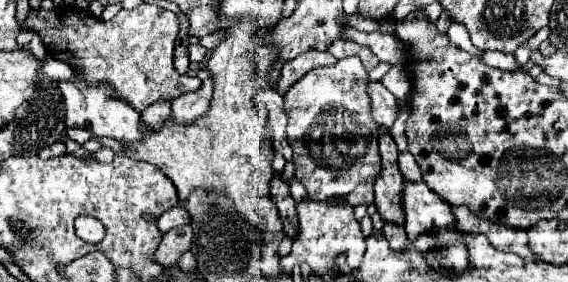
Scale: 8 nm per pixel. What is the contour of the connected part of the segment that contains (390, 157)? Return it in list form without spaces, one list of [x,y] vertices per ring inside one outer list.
[[[380,126],[378,130],[380,142],[380,156],[382,156],[382,170],[374,180],[374,204],[384,220],[392,220],[402,224],[404,214],[400,210],[400,190],[402,190],[402,172],[398,168],[398,148],[392,140],[388,128]]]

